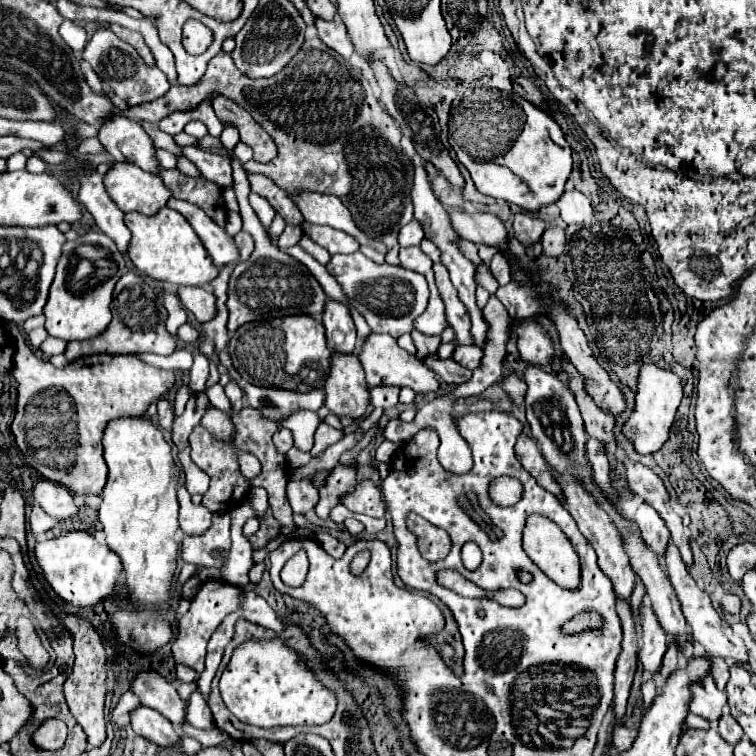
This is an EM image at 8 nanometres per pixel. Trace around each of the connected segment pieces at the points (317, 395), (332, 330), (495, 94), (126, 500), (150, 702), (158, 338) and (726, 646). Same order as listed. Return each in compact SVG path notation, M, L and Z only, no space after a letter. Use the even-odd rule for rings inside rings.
M245 382L243 392L245 392L247 402L253 408L259 408L263 416L273 418L277 422L281 422L281 418L285 418L287 414L299 408L317 412L325 400L325 394L321 388L301 394L301 392L285 392L283 388L261 388L261 386L253 386Z
M327 298L323 312L323 326L327 336L327 346L333 352L353 352L355 350L355 324L351 312L345 304Z
M487 88L467 90L463 96L453 100L451 110L453 108L457 108L457 114L467 116L449 116L449 132L453 130L449 138L459 146L455 148L457 160L469 170L475 188L481 194L501 198L527 212L537 212L563 196L565 182L571 174L571 146L553 118L521 96ZM471 156L479 160L493 160L495 164L475 162Z
M125 416L115 418L105 426L103 434L103 448L105 448L105 462L109 468L109 478L103 490L103 504L99 508L99 522L103 524L103 532L107 536L107 546L121 558L127 584L131 588L131 602L135 606L117 610L111 616L111 624L115 630L115 638L121 642L131 642L139 650L157 650L159 646L167 644L173 636L171 624L163 620L171 612L169 596L173 586L173 574L177 568L177 484L179 484L179 466L173 462L171 446L165 442L163 432L147 418L147 416Z
M139 672L131 682L131 692L141 700L143 706L161 712L173 724L181 724L185 720L185 702L159 672Z
M127 272L121 276L121 280L117 282L115 292L113 292L111 310L113 310L113 320L111 320L109 328L105 328L105 332L101 332L101 336L95 336L93 340L67 342L67 348L63 352L67 362L81 358L81 356L103 354L103 352L107 352L107 354L151 352L151 354L169 356L175 350L175 346L177 346L175 338L165 330L167 312L163 308L163 298L157 296L153 286L149 286L139 274Z
M669 542L669 548L665 550L665 566L667 566L667 574L669 574L669 580L677 592L677 598L681 602L681 610L683 610L683 616L687 620L687 624L691 626L691 634L695 638L695 642L703 644L707 654L709 656L719 656L719 658L727 658L727 660L735 660L735 662L741 662L741 664L747 664L747 648L745 648L745 642L741 638L737 638L733 634L731 628L727 626L721 626L721 620L719 620L719 612L713 608L707 592L703 592L695 580L689 576L689 570L687 566L683 564L681 560L681 554L677 552L677 546L673 542Z

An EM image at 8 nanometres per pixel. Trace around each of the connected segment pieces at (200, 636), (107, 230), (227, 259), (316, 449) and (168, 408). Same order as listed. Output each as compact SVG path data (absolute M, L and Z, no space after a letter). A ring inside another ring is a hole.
M205 580L205 582L201 582L197 594L191 598L189 612L179 622L179 632L177 632L177 638L173 640L173 646L171 646L175 660L191 666L197 672L202 672L209 636L215 632L215 628L221 624L221 620L227 614L239 610L239 606L241 606L241 588L239 586L229 584L225 580Z
M91 172L89 176L81 178L79 202L91 212L101 232L107 234L117 244L121 254L127 254L131 232L123 222L123 212L115 206L115 202L105 192L103 178L99 172Z
M169 198L167 206L185 216L185 220L191 224L191 228L195 230L195 234L203 242L205 250L213 258L215 266L221 268L225 264L235 264L235 260L239 258L239 252L235 248L233 238L227 236L197 204L191 204L187 200Z
M319 424L317 432L315 432L315 444L311 448L311 456L319 456L327 446L335 444L341 438L343 438L343 430L335 430L327 424Z
M161 396L159 402L157 402L157 408L159 408L159 422L163 428L171 430L171 422L173 422L173 406L169 402L169 396Z

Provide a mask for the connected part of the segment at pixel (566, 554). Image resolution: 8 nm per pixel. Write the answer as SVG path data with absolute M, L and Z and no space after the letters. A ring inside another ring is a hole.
M537 514L527 518L527 526L523 530L523 550L541 568L541 572L545 572L557 586L561 588L579 586L579 556L573 550L569 538L549 518L543 518Z

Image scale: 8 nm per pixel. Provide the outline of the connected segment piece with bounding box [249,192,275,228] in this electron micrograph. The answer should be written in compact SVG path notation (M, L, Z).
M251 192L251 194L249 194L249 202L251 202L253 210L257 212L261 224L267 228L267 226L271 224L271 216L275 216L275 210L271 208L269 200L263 198L263 196L259 196L259 194L255 194L255 192Z

